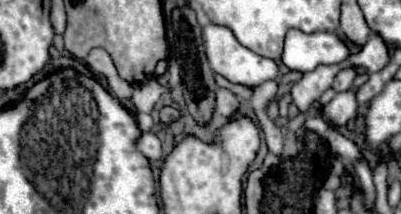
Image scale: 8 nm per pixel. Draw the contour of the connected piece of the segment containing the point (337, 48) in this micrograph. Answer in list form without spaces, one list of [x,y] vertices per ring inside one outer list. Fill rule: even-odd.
[[[288,30],[284,38],[282,62],[290,70],[310,72],[318,64],[340,64],[348,58],[348,46],[330,32],[304,34]]]

